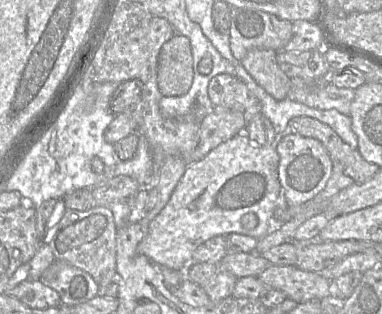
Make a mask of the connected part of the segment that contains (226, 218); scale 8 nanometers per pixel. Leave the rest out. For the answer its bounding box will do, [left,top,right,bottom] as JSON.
[137,133,281,270]

